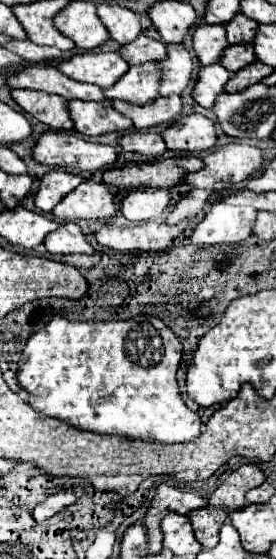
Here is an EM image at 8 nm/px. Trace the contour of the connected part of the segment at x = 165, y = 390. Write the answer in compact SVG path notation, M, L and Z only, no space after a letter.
M54 316L42 330L28 338L18 362L18 382L30 394L30 404L38 412L80 430L162 444L192 442L200 436L202 422L180 396L176 382L180 360L182 344L178 336L156 316L110 322L70 322L64 316Z

